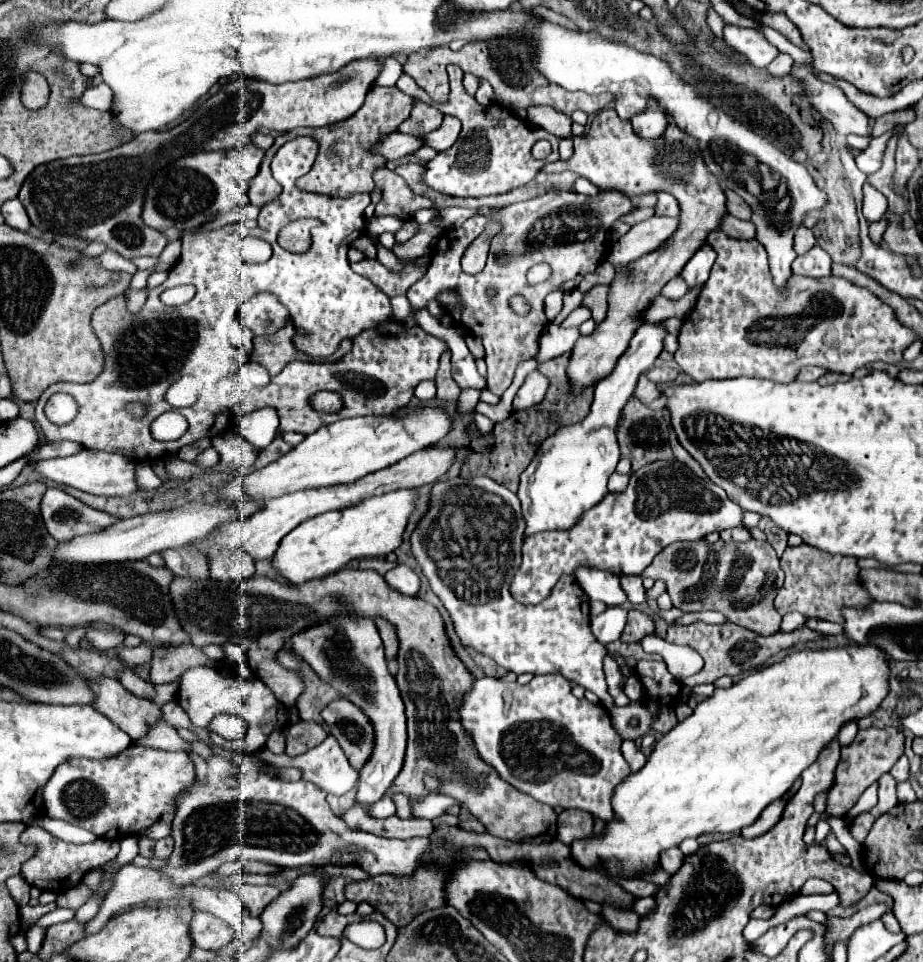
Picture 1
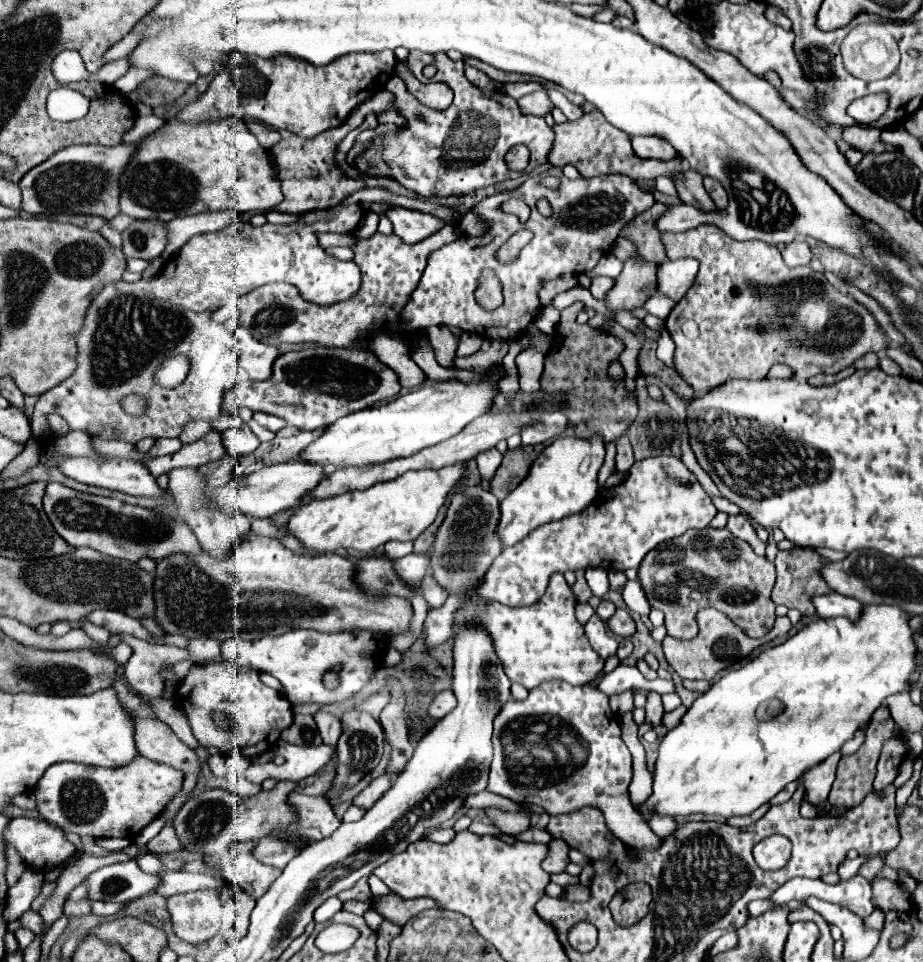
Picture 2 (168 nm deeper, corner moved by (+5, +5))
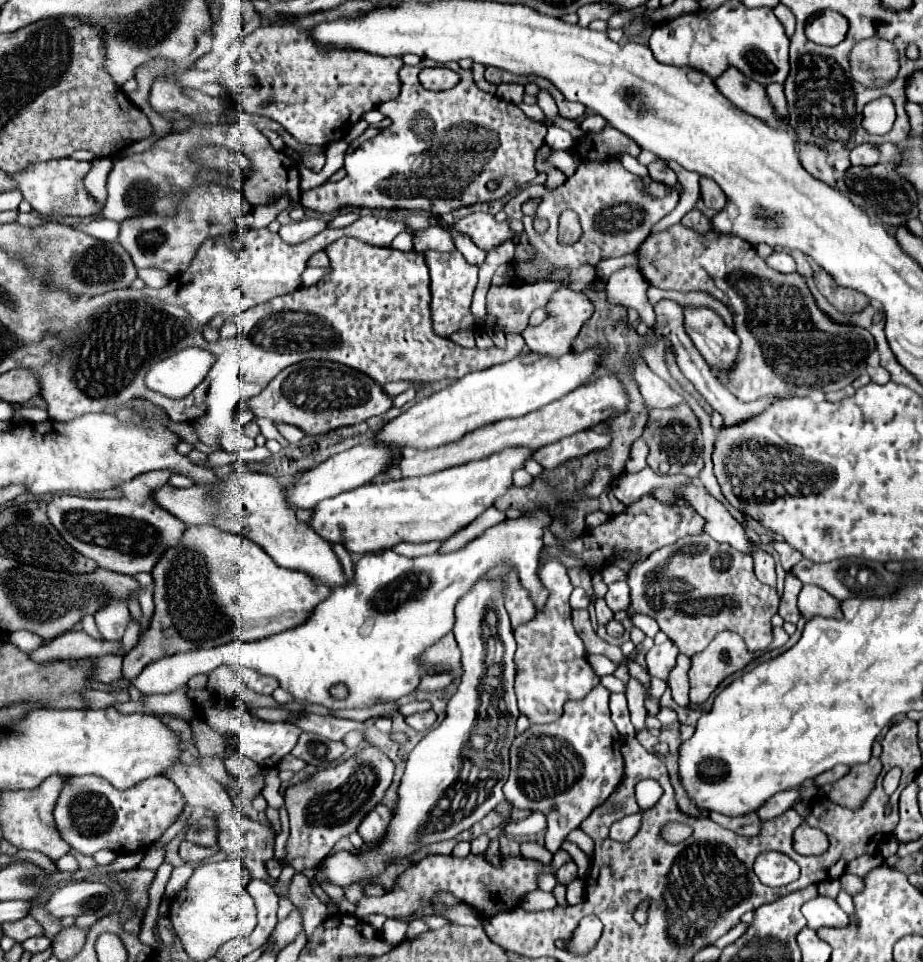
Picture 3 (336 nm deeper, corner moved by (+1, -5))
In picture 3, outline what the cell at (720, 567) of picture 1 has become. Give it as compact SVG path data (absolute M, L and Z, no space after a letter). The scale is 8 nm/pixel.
M700 534L700 536L686 536L678 540L674 546L666 546L662 550L656 550L646 558L644 562L638 562L632 566L628 572L628 586L630 586L630 596L632 596L632 606L636 612L646 614L654 618L660 626L662 632L678 646L680 654L692 658L700 650L704 650L710 640L714 638L716 632L722 630L732 630L740 634L746 642L746 648L750 652L766 650L770 642L774 640L772 634L772 616L778 610L780 596L776 588L764 586L758 582L752 570L752 556L750 554L738 554L732 546L714 542L710 536Z

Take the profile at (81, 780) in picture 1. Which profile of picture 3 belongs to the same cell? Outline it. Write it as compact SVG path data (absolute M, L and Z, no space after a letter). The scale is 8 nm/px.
M72 776L64 780L54 804L54 820L60 836L80 854L94 854L102 848L132 854L152 846L176 820L184 804L176 784L164 776L146 778L128 790L118 790L100 776Z

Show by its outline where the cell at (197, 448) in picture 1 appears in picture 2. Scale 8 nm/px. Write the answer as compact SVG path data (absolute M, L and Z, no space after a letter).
M190 420L180 434L180 440L182 440L182 444L190 444L190 442L206 436L210 430L212 430L212 426L208 420Z

